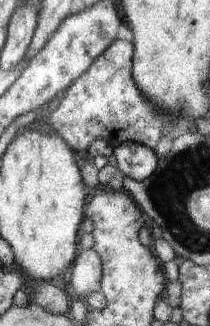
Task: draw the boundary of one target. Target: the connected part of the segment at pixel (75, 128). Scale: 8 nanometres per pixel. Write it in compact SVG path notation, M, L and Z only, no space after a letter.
M116 39L114 45L106 49L104 54L101 54L88 68L83 79L72 81L60 94L60 103L51 113L49 126L69 144L74 152L86 151L94 140L102 138L113 148L125 142L140 143L152 150L159 160L165 158L177 136L191 129L191 125L182 120L182 116L158 111L147 100L144 100L131 75L133 52L134 45L131 42Z

